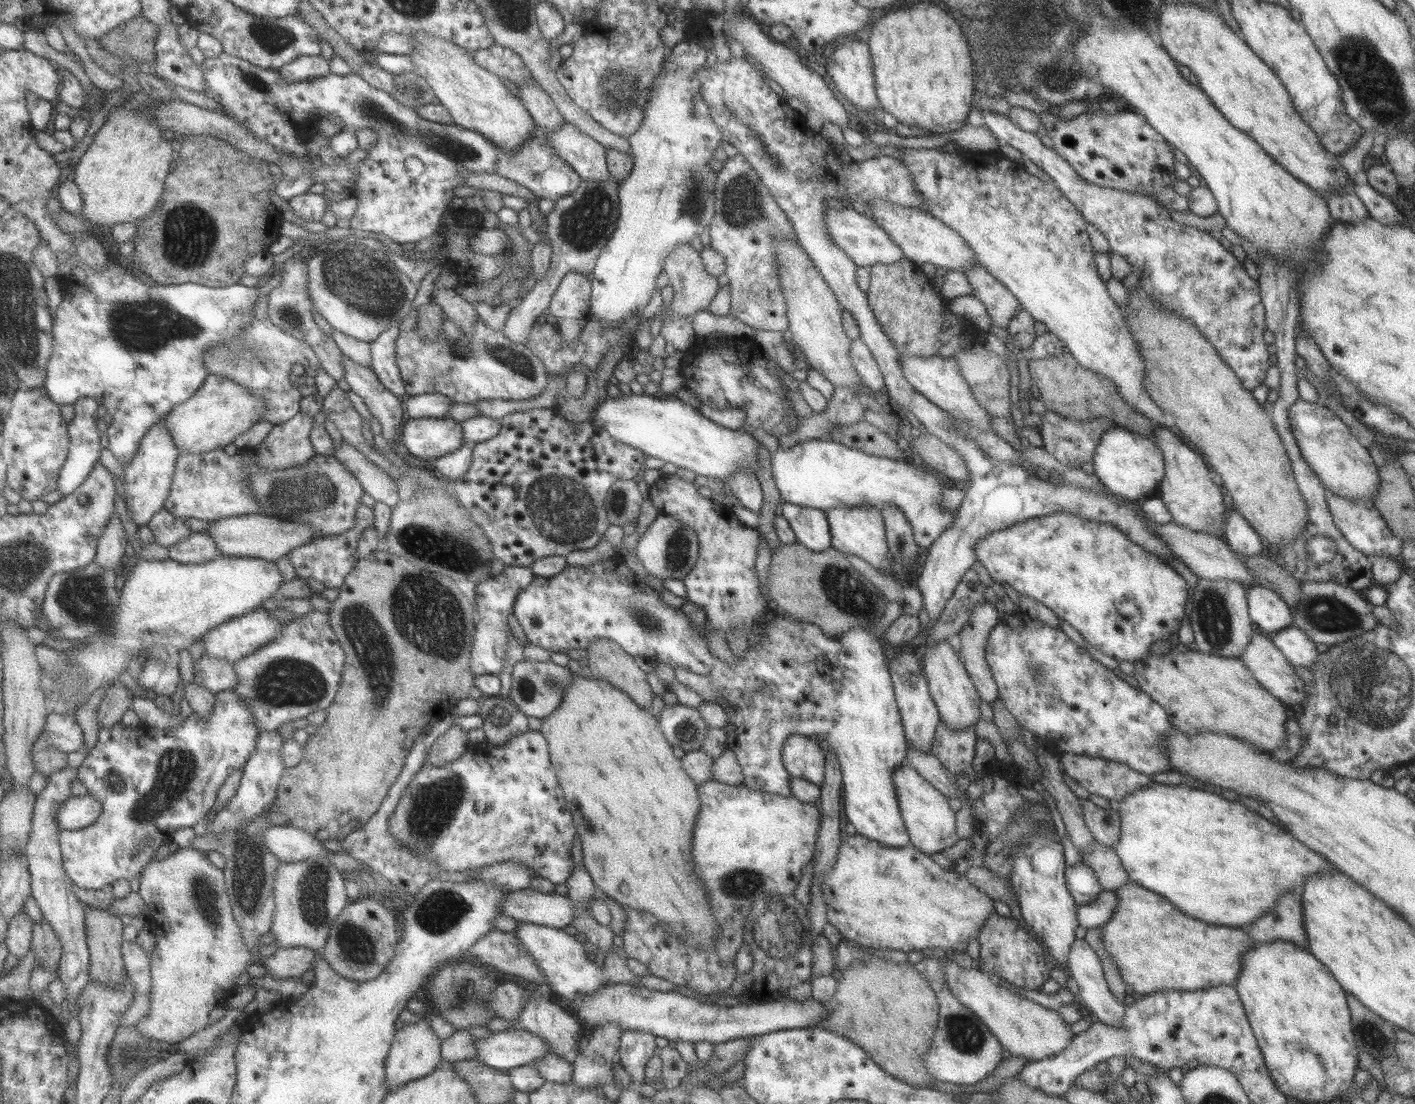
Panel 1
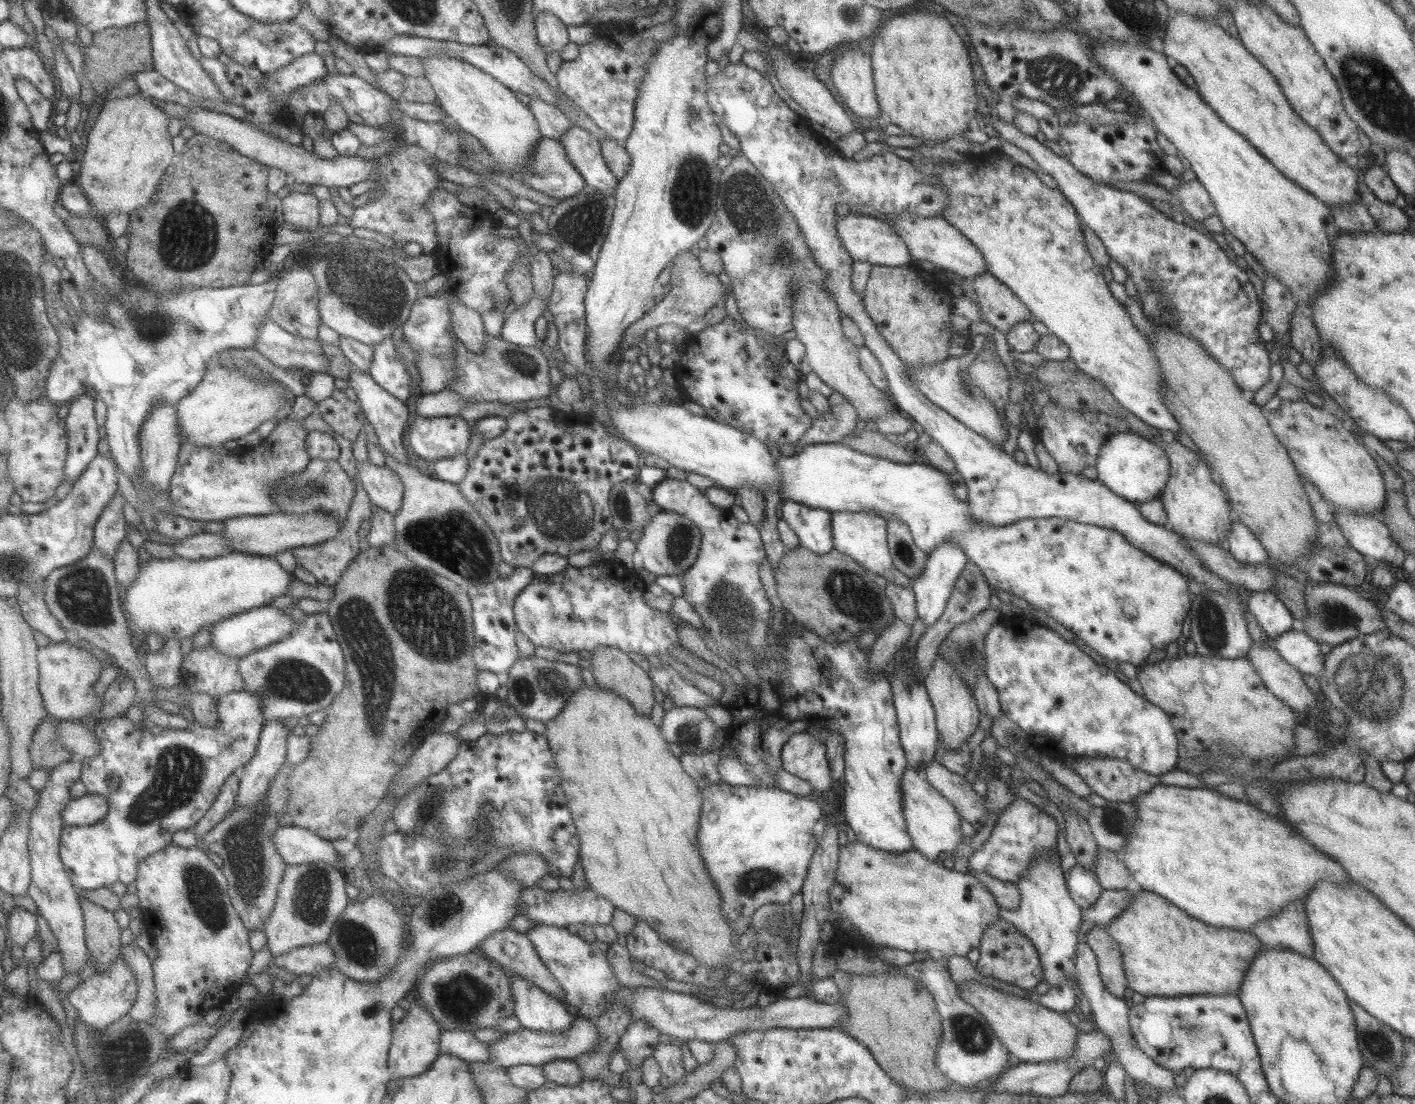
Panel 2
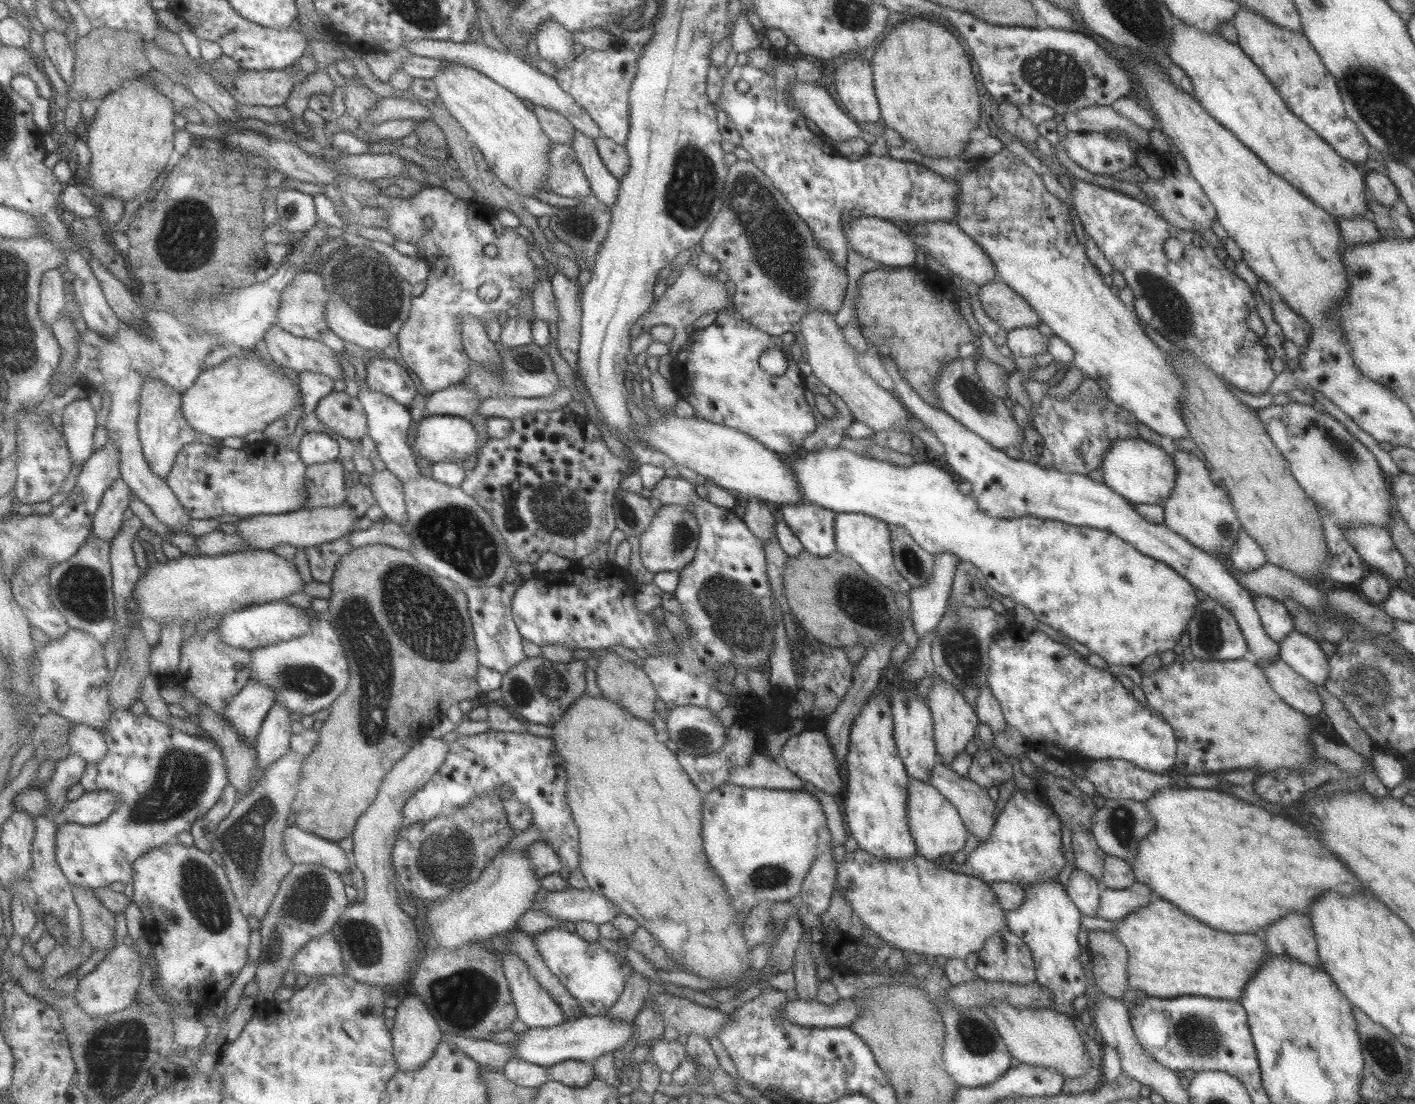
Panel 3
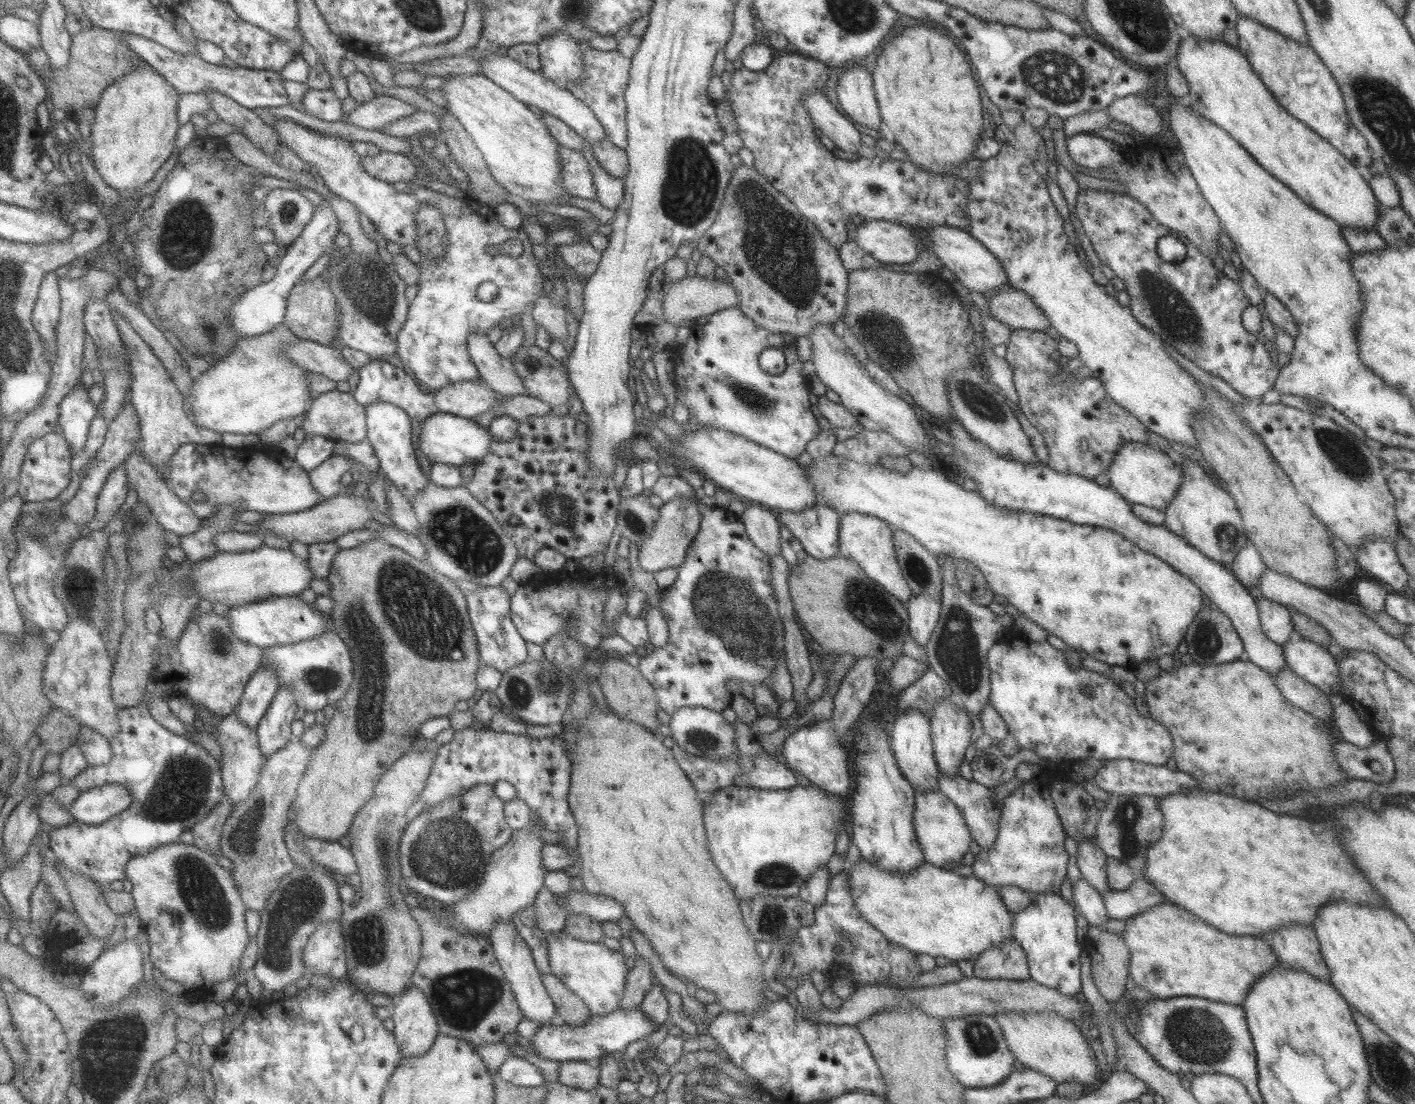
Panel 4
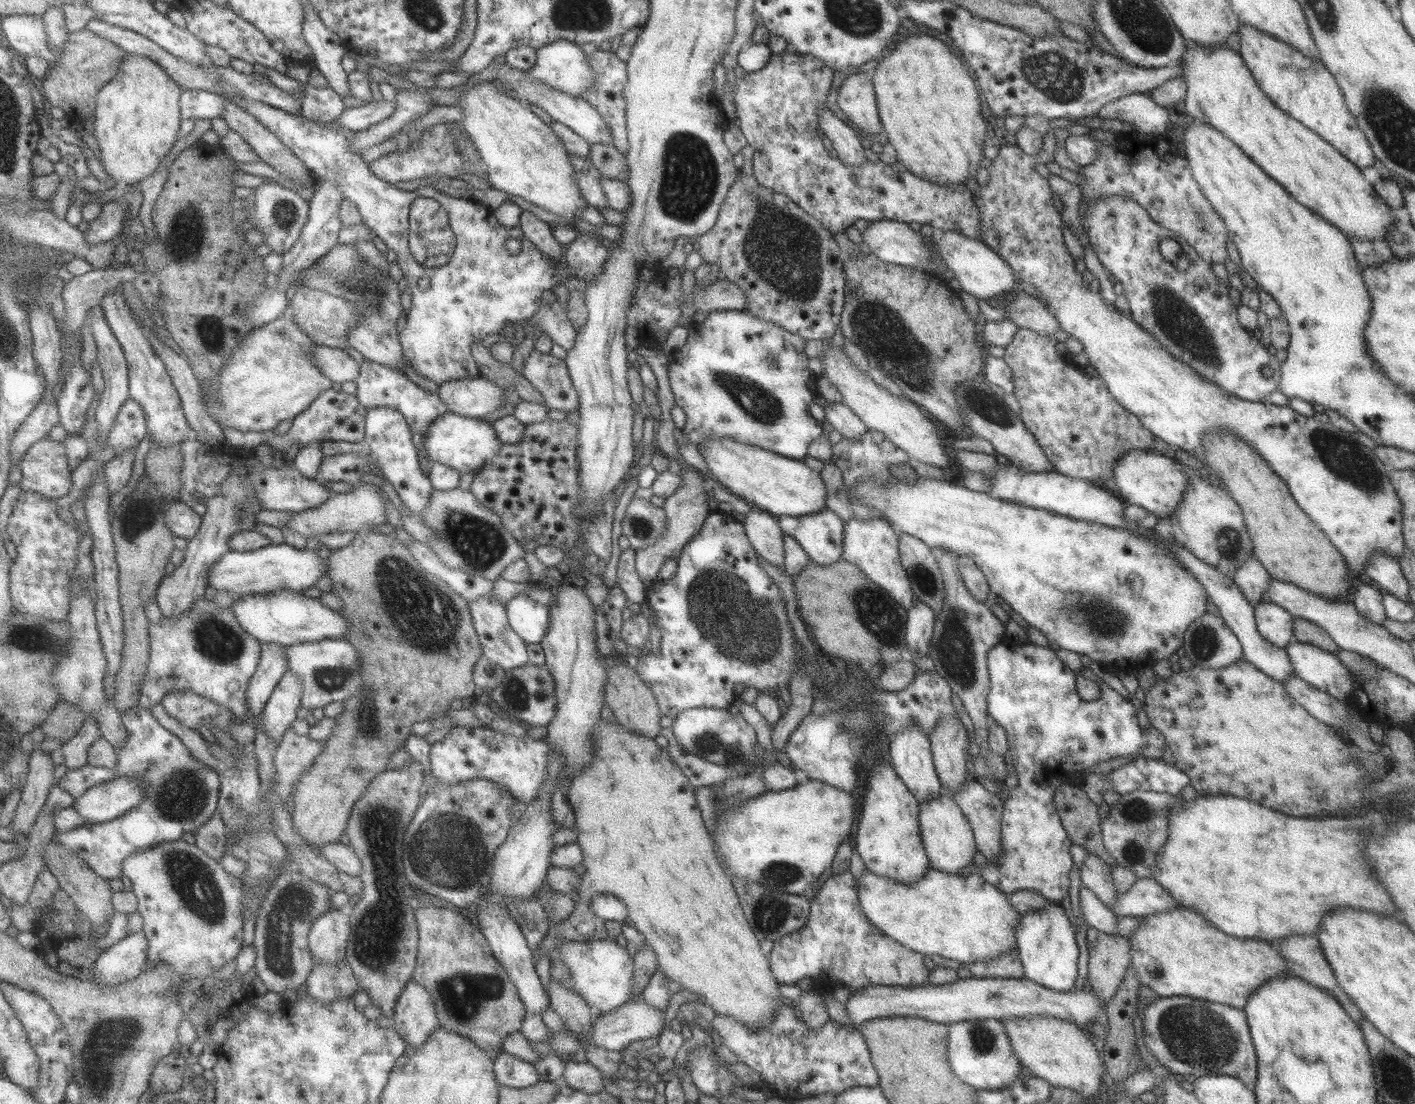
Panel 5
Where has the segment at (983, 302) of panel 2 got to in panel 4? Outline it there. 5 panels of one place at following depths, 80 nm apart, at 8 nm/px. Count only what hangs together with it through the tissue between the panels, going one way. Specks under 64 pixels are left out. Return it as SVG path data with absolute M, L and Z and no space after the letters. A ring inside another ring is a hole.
M1006 284L985 295L989 316L1002 322L1010 329L1045 332L1050 326L1041 309L1022 290Z

